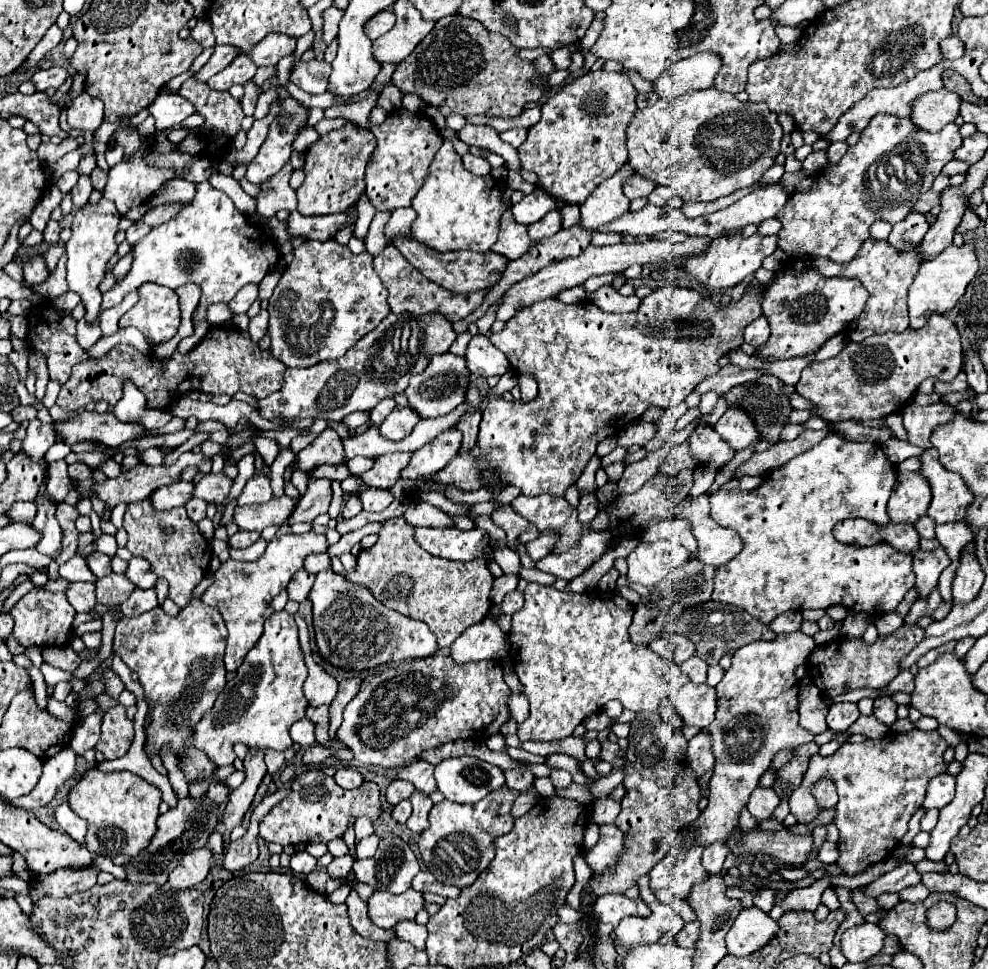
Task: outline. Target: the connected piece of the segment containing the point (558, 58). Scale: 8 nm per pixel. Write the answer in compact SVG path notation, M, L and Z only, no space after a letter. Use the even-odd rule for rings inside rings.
M577 43L577 45L569 45L569 47L565 47L565 49L555 49L555 51L551 53L551 59L553 59L555 67L557 67L557 69L569 69L569 65L571 65L571 53L577 51L577 49L581 49L579 43Z

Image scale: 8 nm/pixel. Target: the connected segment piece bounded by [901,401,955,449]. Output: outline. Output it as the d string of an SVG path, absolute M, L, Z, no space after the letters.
M943 401L935 405L907 405L901 415L903 415L903 427L907 431L907 441L921 447L921 449L931 449L929 435L933 427L947 423L953 417L955 409L947 407Z

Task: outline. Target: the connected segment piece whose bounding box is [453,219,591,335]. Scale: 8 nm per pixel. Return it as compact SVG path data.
M579 219L573 227L563 229L563 231L559 231L559 233L555 233L553 237L545 237L545 241L537 241L537 245L531 245L527 253L523 253L519 259L515 259L515 261L509 263L509 269L505 269L501 281L499 281L497 285L493 285L493 289L491 289L489 295L485 297L485 303L465 317L465 319L453 323L453 331L455 331L457 335L463 333L463 331L467 331L467 327L469 327L471 323L476 323L477 320L486 313L487 309L489 309L489 305L495 303L495 297L501 297L501 293L505 293L505 289L509 289L509 285L515 285L517 281L531 277L533 273L541 271L545 265L551 265L551 263L561 261L561 259L567 259L567 257L575 257L577 253L581 253L581 251L589 245L589 241L591 241L591 233L585 233L585 229L581 229L581 219Z

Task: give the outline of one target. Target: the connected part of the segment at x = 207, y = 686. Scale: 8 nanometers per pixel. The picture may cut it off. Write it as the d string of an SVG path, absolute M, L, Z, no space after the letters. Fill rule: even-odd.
M193 599L185 609L181 609L181 613L177 617L169 617L161 607L155 607L151 609L149 613L143 613L141 617L121 617L119 623L117 623L117 629L115 629L115 637L113 637L113 653L119 655L123 659L123 663L139 675L139 681L141 685L145 687L145 695L147 695L147 703L151 707L151 725L147 727L147 747L153 751L153 753L159 753L161 745L163 743L171 743L173 747L173 753L181 751L183 749L183 743L189 739L189 733L193 729L193 725L203 717L203 713L209 713L219 691L225 687L225 667L223 667L223 653L225 653L225 623L221 619L221 613L209 605L205 605L201 599Z

